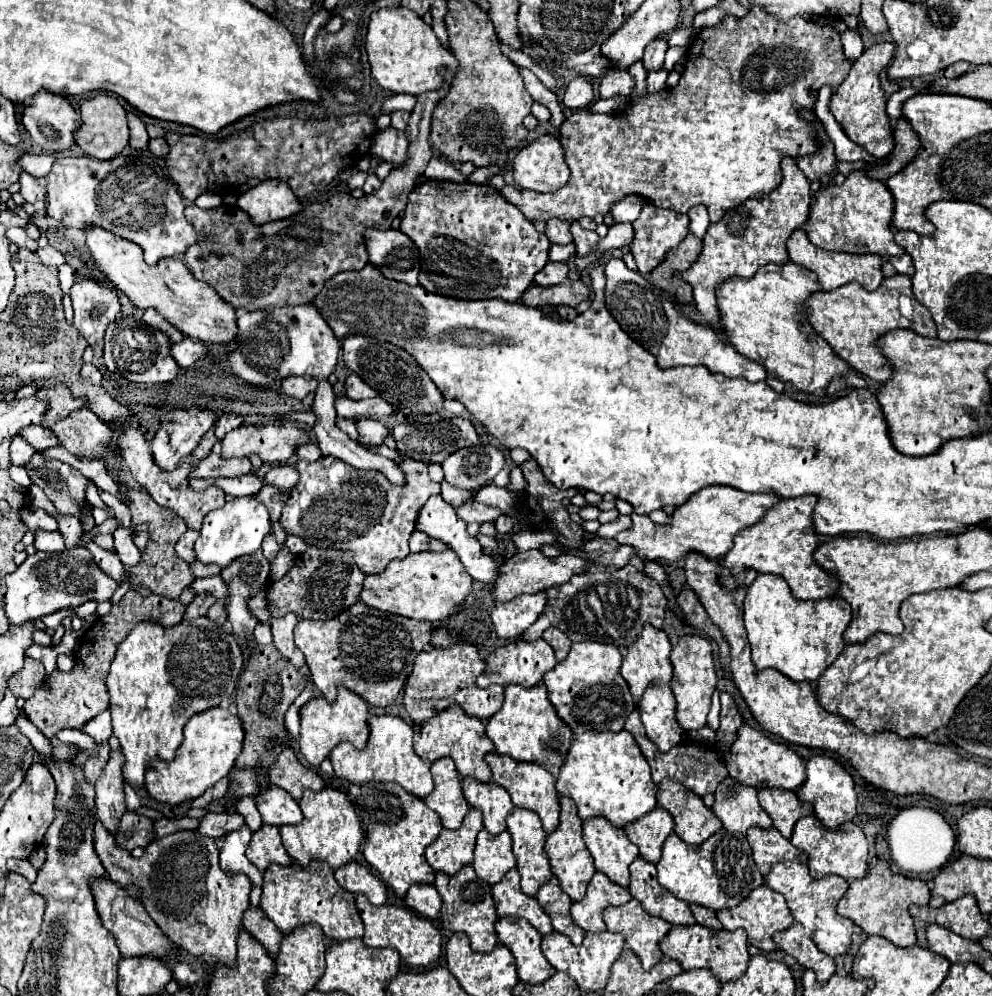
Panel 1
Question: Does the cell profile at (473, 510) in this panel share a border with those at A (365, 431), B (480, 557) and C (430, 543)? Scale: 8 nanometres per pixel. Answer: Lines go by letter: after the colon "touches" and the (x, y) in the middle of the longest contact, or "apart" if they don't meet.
A: apart
B: touches (460, 517)
C: apart

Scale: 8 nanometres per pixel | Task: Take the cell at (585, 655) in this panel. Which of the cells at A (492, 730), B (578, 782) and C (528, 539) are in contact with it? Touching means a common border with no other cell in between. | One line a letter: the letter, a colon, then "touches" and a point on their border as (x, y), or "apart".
A: touches (556, 710)
B: touches (599, 731)
C: apart

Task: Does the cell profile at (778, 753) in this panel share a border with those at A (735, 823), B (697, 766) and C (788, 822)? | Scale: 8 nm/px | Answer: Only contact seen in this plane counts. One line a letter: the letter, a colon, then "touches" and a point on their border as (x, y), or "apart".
A: touches (742, 784)
B: touches (725, 767)
C: touches (777, 788)

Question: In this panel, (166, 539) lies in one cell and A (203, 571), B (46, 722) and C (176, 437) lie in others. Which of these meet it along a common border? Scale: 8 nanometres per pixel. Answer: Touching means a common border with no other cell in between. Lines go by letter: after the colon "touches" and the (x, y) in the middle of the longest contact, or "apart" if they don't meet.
A: touches (192, 571)
B: touches (164, 596)
C: apart

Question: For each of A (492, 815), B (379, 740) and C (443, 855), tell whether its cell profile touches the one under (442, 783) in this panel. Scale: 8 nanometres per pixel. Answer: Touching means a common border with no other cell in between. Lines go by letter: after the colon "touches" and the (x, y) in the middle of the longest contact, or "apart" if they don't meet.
A: touches (463, 794)
B: touches (433, 782)
C: touches (460, 824)

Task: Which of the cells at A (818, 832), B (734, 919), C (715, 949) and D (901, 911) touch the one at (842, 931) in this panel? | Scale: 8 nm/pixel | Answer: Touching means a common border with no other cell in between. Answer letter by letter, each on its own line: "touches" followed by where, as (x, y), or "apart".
A: touches (825, 875)
B: touches (784, 900)
C: apart
D: touches (843, 915)

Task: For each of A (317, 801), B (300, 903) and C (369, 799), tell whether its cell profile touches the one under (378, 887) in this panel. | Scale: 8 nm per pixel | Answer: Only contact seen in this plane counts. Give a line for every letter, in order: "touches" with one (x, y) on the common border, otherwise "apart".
A: touches (344, 864)
B: touches (340, 885)
C: touches (382, 880)

